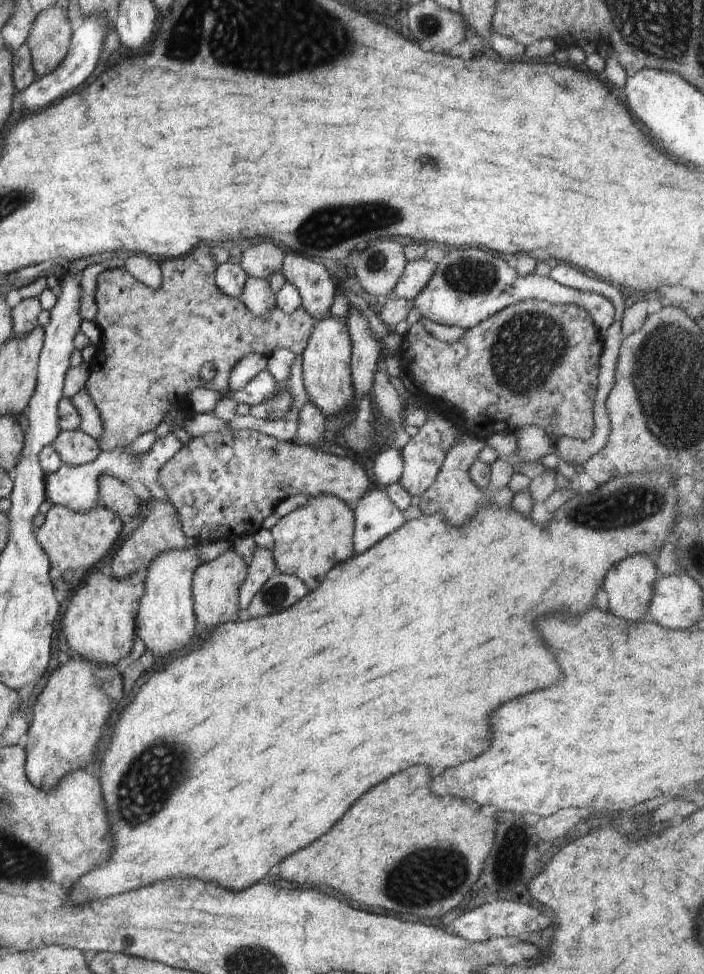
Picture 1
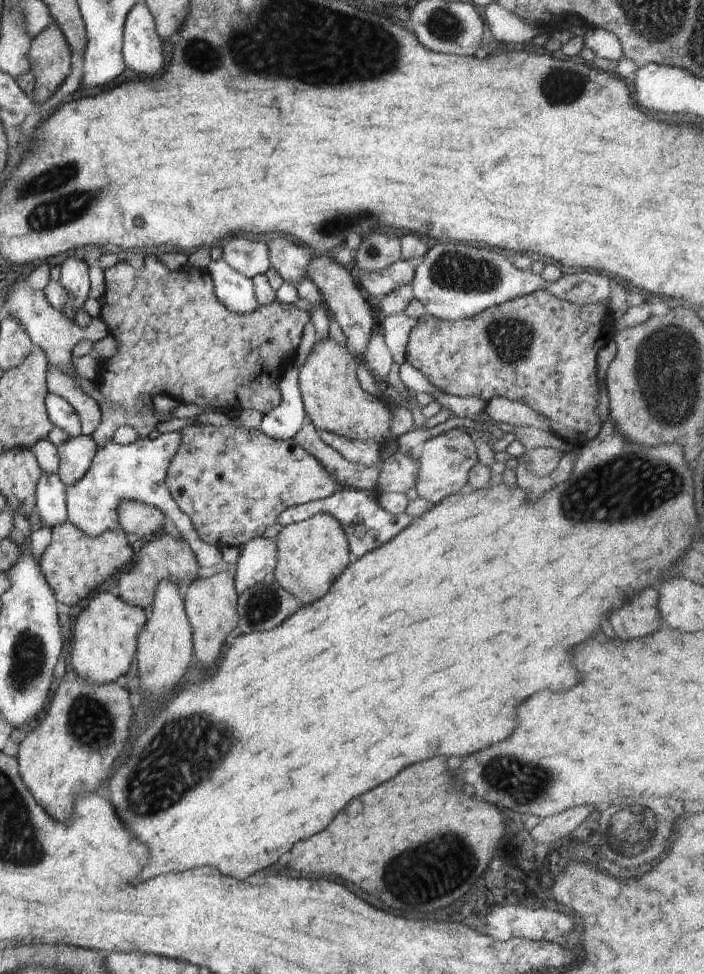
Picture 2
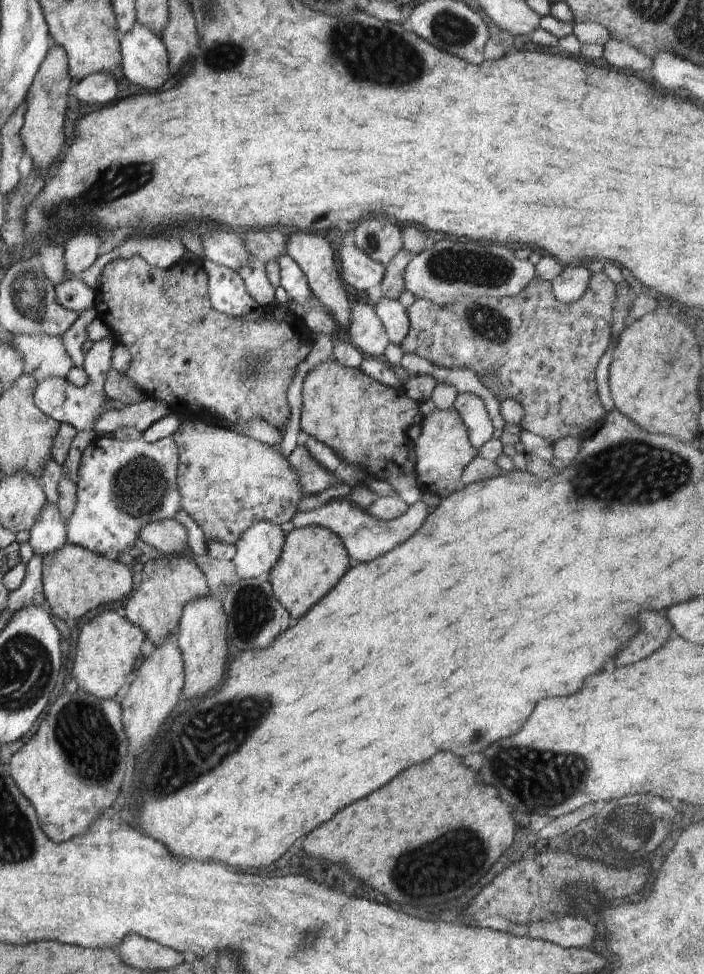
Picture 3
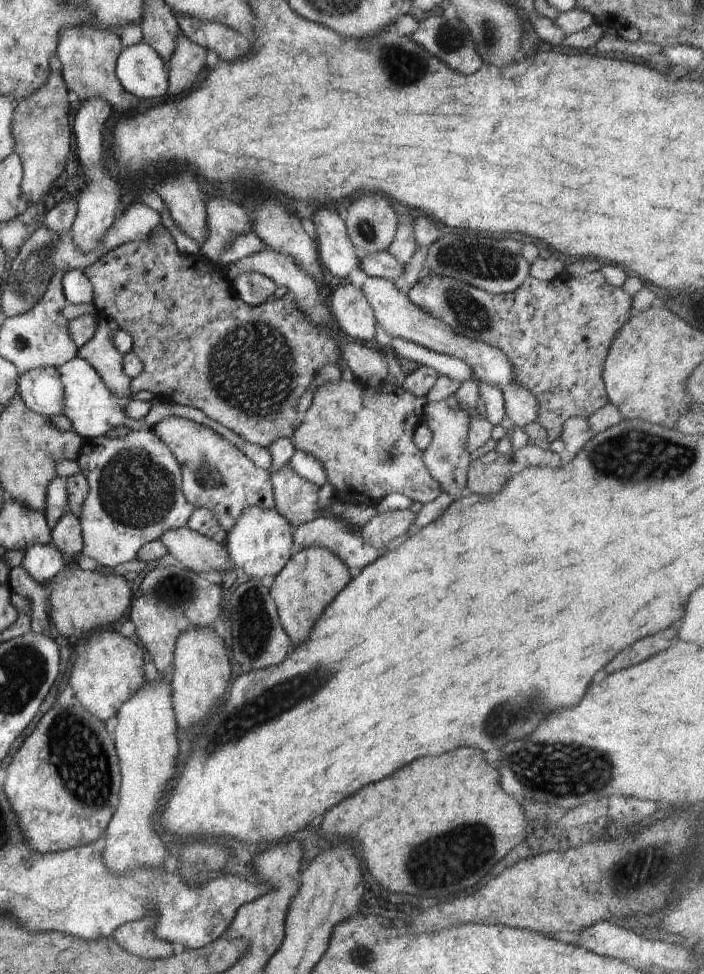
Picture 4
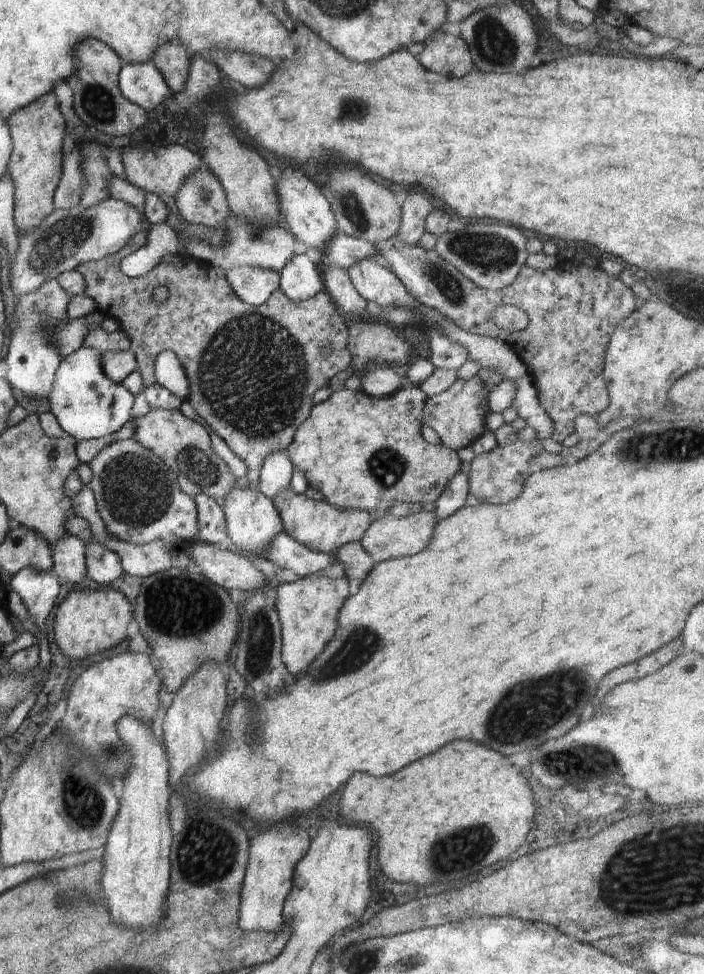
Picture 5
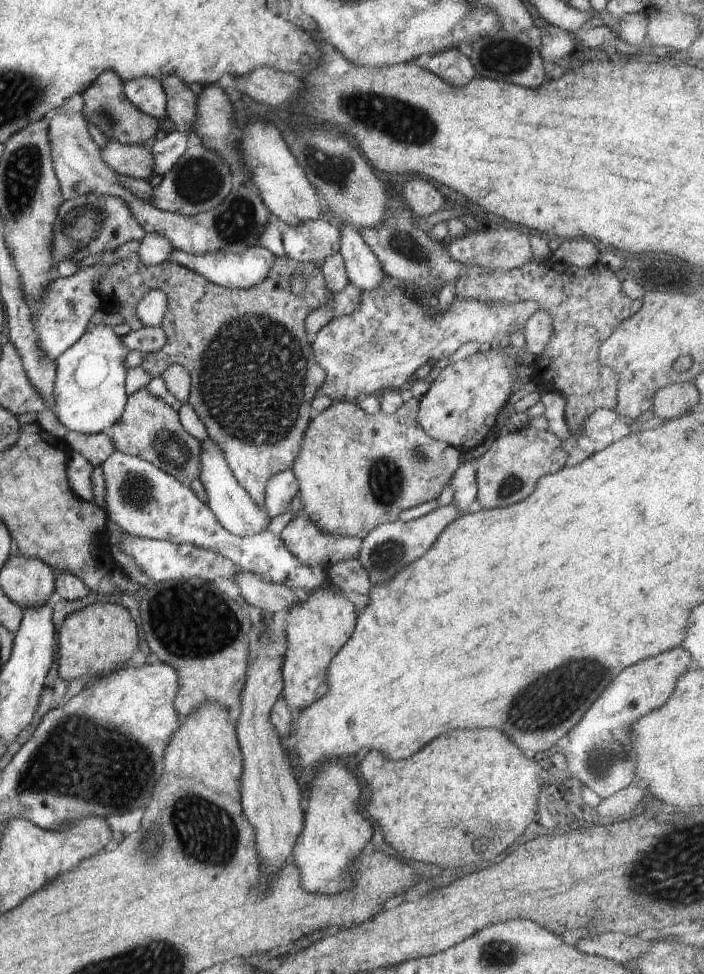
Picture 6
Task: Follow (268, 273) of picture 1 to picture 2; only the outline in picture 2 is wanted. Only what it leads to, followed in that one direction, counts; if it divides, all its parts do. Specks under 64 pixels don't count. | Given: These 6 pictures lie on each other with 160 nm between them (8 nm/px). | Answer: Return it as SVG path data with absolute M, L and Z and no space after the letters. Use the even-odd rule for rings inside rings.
M230 238L222 246L222 259L236 272L253 279L270 270L268 246L265 242L254 242L246 238Z

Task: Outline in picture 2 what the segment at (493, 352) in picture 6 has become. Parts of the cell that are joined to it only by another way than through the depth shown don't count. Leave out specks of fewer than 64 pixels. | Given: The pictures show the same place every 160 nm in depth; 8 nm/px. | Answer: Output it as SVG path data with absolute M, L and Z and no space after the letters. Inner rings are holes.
M462 429L444 432L426 441L419 447L420 474L416 480L418 498L430 502L433 506L457 493L468 484L470 470L478 464L478 453L475 442Z

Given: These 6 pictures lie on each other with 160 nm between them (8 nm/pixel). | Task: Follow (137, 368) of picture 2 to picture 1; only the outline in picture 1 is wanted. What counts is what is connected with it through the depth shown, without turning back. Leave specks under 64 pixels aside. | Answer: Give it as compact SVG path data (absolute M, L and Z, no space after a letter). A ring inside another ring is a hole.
M200 246L185 257L160 262L162 284L158 290L152 290L138 282L125 267L108 269L98 276L95 292L97 313L94 322L101 330L100 348L89 362L90 374L83 392L88 393L94 401L104 425L104 432L97 438L102 451L110 452L128 447L139 436L155 431L167 412L176 414L176 419L171 419L171 431L186 444L194 438L181 426L190 411L187 394L192 390L227 390L230 372L244 356L252 352L267 358L276 350L290 350L297 355L304 352L316 323L315 318L304 307L300 306L286 315L274 306L270 317L254 316L240 299L221 293L213 277L216 266L218 263L214 260L212 248ZM204 364L212 364L214 367L215 376L211 380L204 380L200 376Z

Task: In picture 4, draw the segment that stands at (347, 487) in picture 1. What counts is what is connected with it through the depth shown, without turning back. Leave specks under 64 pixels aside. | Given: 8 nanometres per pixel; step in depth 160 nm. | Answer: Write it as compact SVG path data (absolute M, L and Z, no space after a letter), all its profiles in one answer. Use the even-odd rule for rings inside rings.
M169 416L160 420L152 427L152 432L170 449L180 465L183 490L186 500L194 508L211 510L218 519L219 525L226 531L235 525L237 518L250 507L259 509L274 509L275 498L270 473L266 468L257 467L243 452L238 450L231 442L223 439L211 428L184 417Z

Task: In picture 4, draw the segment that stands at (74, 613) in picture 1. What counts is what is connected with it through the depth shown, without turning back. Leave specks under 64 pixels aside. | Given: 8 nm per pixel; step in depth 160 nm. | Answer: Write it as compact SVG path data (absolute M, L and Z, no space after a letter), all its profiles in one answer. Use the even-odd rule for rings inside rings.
M102 628L90 635L91 638L79 647L79 655L70 676L70 686L82 708L106 723L145 685L147 679L142 671L144 652L130 638L109 628Z

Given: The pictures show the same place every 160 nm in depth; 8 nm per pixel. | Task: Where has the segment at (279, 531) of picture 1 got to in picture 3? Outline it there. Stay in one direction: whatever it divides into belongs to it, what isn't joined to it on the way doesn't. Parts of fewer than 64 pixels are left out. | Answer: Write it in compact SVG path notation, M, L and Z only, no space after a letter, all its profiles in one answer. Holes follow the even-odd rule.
M302 527L286 533L278 562L269 572L274 596L292 618L306 614L324 598L350 568L350 557L337 534L324 527Z

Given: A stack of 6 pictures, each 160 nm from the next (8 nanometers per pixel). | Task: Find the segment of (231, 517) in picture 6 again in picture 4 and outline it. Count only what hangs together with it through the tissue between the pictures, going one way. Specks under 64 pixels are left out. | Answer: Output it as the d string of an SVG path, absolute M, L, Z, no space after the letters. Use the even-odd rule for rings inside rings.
M247 508L227 532L225 547L232 562L233 574L246 572L254 579L276 576L291 558L294 527L274 509Z

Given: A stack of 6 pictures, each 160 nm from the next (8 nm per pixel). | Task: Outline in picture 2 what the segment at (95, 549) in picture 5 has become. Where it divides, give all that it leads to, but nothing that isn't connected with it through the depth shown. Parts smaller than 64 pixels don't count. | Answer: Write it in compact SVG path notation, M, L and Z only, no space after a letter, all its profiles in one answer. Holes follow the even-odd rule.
M173 431L160 433L155 439L139 438L133 444L125 446L113 441L104 448L98 449L90 469L84 476L72 486L65 486L67 521L82 530L84 534L100 536L119 525L118 506L120 502L124 500L142 502L142 504L148 504L160 510L166 519L178 528L180 537L188 542L188 546L194 552L199 567L205 569L218 566L223 561L220 547L202 542L192 522L175 504L166 488L166 470L178 451L180 442L182 442L182 432Z

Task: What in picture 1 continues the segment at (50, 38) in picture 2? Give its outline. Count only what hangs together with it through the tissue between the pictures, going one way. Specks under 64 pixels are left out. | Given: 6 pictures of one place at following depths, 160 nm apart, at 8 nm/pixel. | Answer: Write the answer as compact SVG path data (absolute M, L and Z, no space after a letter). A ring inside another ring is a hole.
M56 4L42 11L31 24L26 44L37 78L58 68L68 54L73 30L66 11Z

